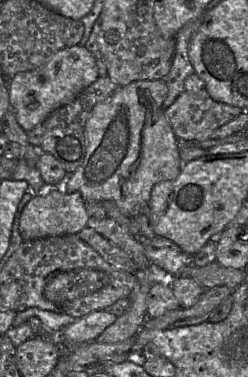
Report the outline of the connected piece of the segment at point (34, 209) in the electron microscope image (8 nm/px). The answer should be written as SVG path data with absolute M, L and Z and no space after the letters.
M47 188L38 192L23 208L19 218L19 232L24 242L51 236L77 235L87 227L85 201L78 192L66 193L62 188Z

